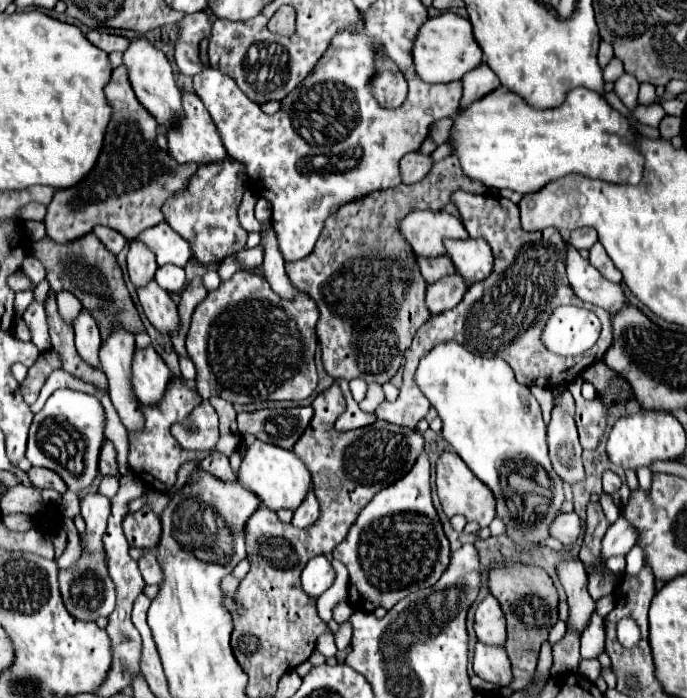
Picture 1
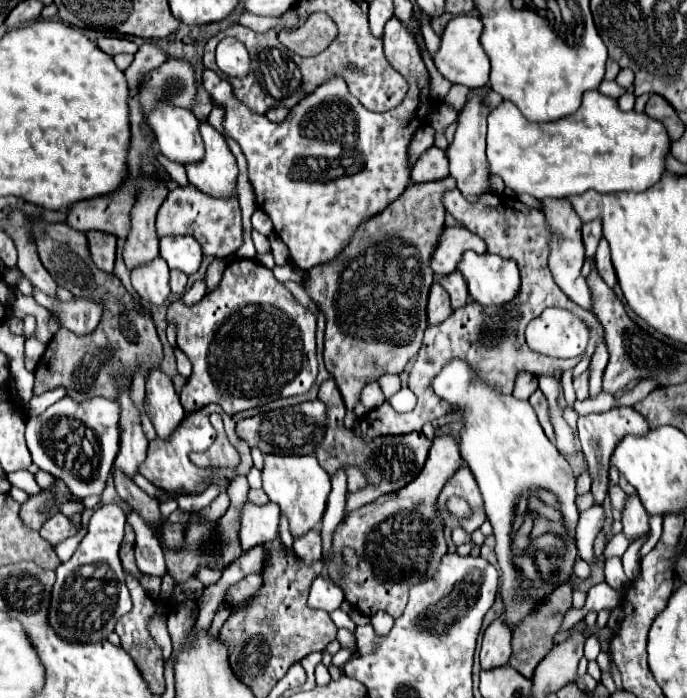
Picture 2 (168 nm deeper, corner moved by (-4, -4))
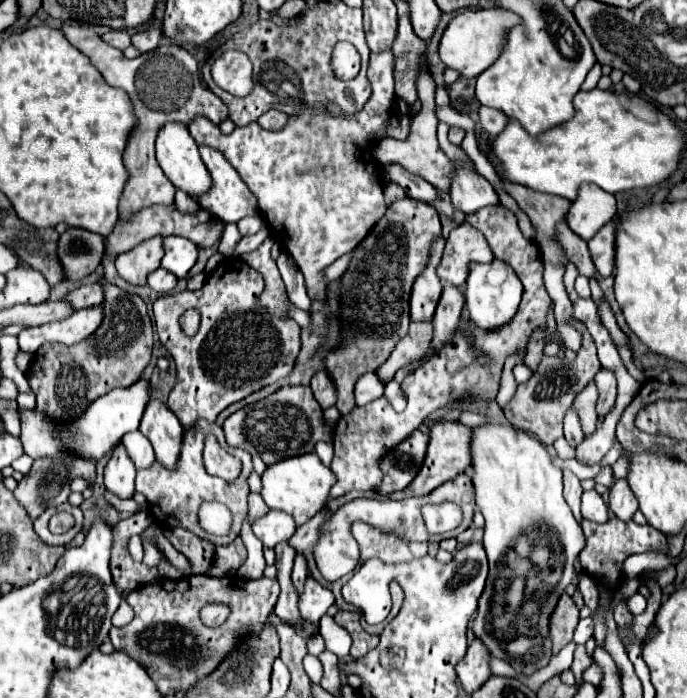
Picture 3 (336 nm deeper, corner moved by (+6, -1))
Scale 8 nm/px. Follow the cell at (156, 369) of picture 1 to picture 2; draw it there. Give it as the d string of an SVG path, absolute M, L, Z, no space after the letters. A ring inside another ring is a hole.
M154 369L146 379L146 403L144 409L160 435L160 439L168 439L172 431L180 425L186 411L180 405L180 399L172 387L172 379L164 375L160 369Z

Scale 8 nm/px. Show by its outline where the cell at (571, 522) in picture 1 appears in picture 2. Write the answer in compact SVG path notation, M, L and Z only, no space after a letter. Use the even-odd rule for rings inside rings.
M592 505L590 509L580 513L580 521L576 529L576 547L580 551L580 557L588 564L593 564L595 561L592 545L604 525L604 519L606 519L606 513L602 505Z

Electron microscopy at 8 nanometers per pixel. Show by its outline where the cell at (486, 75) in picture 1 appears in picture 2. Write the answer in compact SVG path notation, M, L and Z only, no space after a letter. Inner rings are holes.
M492 89L486 95L486 101L482 101L480 97L472 97L470 103L464 107L464 111L458 117L458 129L456 129L456 137L452 141L452 145L446 149L448 157L450 157L450 175L456 179L456 187L460 189L460 193L470 201L476 203L476 199L480 199L480 195L492 193L492 189L488 187L488 159L486 159L486 149L484 149L484 139L486 139L486 117L488 111L492 111L492 107L498 107L502 103L502 97L498 93L494 93Z

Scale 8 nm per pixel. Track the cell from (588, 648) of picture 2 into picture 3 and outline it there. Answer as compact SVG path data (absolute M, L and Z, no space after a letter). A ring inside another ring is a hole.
M588 616L588 618L582 618L582 620L578 622L578 626L576 626L574 642L576 642L576 644L586 644L586 640L592 638L592 628L594 628L592 618L590 618L590 616Z

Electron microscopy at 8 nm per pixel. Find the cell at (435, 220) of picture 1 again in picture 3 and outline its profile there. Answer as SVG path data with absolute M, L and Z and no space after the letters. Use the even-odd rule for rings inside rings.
M460 224L456 226L450 236L446 238L446 248L442 254L442 260L436 268L438 278L442 282L454 284L454 286L464 286L466 282L466 268L470 260L474 262L490 262L494 256L490 252L488 242L484 236L472 228L470 224Z

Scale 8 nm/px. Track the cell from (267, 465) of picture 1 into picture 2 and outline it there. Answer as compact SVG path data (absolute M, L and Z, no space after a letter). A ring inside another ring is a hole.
M266 455L262 481L264 481L264 493L268 495L268 499L280 505L282 513L288 517L290 527L294 529L294 535L292 535L294 539L308 533L320 523L326 511L326 499L330 493L330 475L320 467L314 455L308 455L308 457Z

